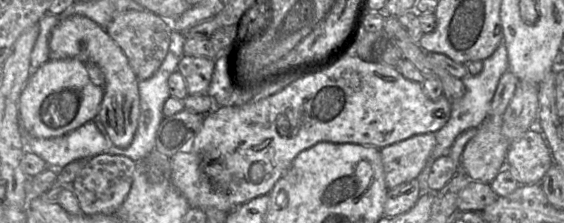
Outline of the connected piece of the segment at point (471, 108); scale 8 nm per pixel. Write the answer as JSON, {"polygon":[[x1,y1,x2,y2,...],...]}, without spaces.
{"polygon":[[501,42,501,44,494,51,494,53,485,60,483,60,483,69,478,75,467,75,466,77,461,79,466,88,465,94,462,98,452,102,451,117,449,121,442,129,434,133,436,136,436,145,426,163,426,166,424,167,420,175,417,177,422,192,430,191,427,180,434,161,443,155,449,154,450,148,452,147,454,141,460,134,471,128,478,128,489,116,491,101,497,89,499,80,504,74,504,72,507,70,507,49,505,43]]}

